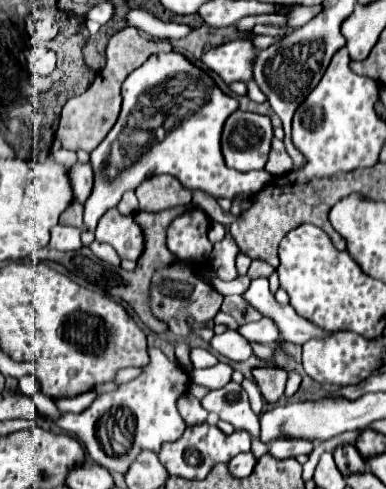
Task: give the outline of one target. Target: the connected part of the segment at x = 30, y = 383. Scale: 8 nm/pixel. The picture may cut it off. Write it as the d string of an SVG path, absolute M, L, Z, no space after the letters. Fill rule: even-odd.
M26 375L18 379L17 392L32 398L33 390L39 390L40 384L33 375Z

